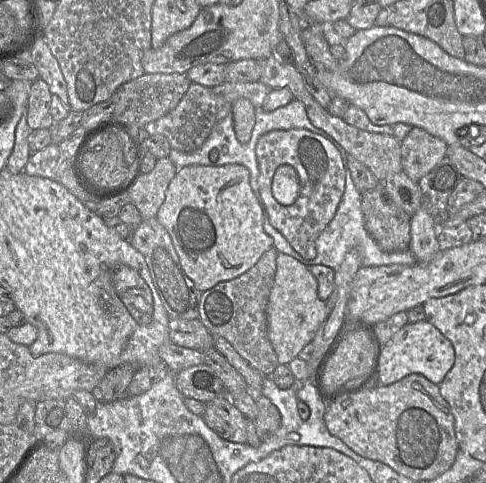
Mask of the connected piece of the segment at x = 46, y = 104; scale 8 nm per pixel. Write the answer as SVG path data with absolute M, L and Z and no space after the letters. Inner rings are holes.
M37 78L32 82L26 105L27 123L32 129L51 129L54 121L50 114L52 94L47 83Z

